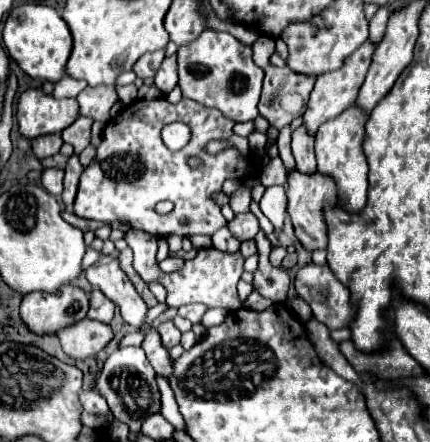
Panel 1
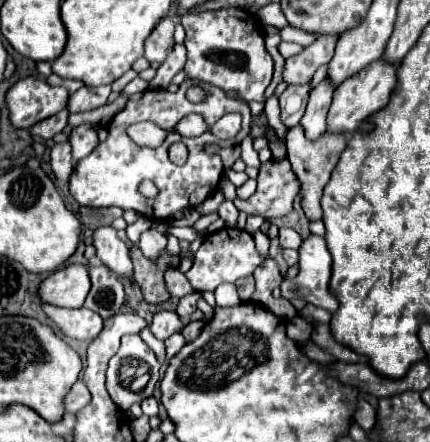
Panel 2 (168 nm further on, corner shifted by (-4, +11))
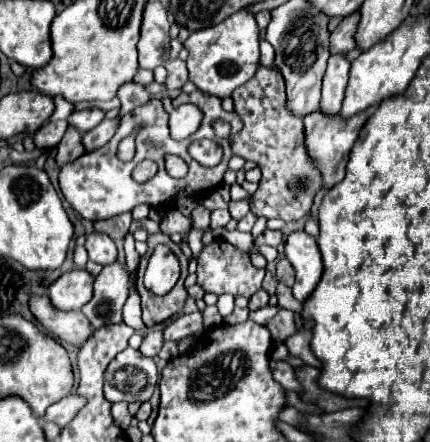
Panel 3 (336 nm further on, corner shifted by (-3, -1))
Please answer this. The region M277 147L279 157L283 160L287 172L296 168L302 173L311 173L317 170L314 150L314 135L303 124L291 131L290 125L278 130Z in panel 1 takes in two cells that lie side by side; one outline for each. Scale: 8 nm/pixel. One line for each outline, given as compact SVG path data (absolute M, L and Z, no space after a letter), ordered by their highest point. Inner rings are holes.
M304 124L292 131L292 154L299 172L311 173L317 170L315 138Z
M290 125L283 126L278 130L277 147L279 157L283 160L284 167L287 172L291 172L292 168L296 168L296 164L292 154L292 131Z

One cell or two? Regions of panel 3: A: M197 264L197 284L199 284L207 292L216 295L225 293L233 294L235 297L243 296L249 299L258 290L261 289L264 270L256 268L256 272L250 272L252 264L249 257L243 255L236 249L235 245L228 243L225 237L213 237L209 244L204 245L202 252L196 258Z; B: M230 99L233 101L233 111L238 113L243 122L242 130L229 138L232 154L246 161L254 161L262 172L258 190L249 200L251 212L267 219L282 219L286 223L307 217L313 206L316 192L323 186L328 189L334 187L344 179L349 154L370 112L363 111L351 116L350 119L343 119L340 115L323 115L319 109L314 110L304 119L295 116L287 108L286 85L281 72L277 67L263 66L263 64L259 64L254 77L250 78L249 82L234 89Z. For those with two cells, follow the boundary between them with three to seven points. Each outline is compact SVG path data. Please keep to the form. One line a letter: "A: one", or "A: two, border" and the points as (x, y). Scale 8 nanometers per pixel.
A: one
B: two, border (303, 119), (302, 130), (306, 150), (318, 165), (318, 172), (323, 185)

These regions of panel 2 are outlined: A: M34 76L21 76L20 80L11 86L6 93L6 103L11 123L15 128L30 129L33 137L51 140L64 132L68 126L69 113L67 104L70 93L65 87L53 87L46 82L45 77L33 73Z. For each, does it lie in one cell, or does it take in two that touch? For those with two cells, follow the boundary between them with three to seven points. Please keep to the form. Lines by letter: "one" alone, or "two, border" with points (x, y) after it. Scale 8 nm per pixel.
A: two, border (66, 109), (41, 119), (30, 129)

